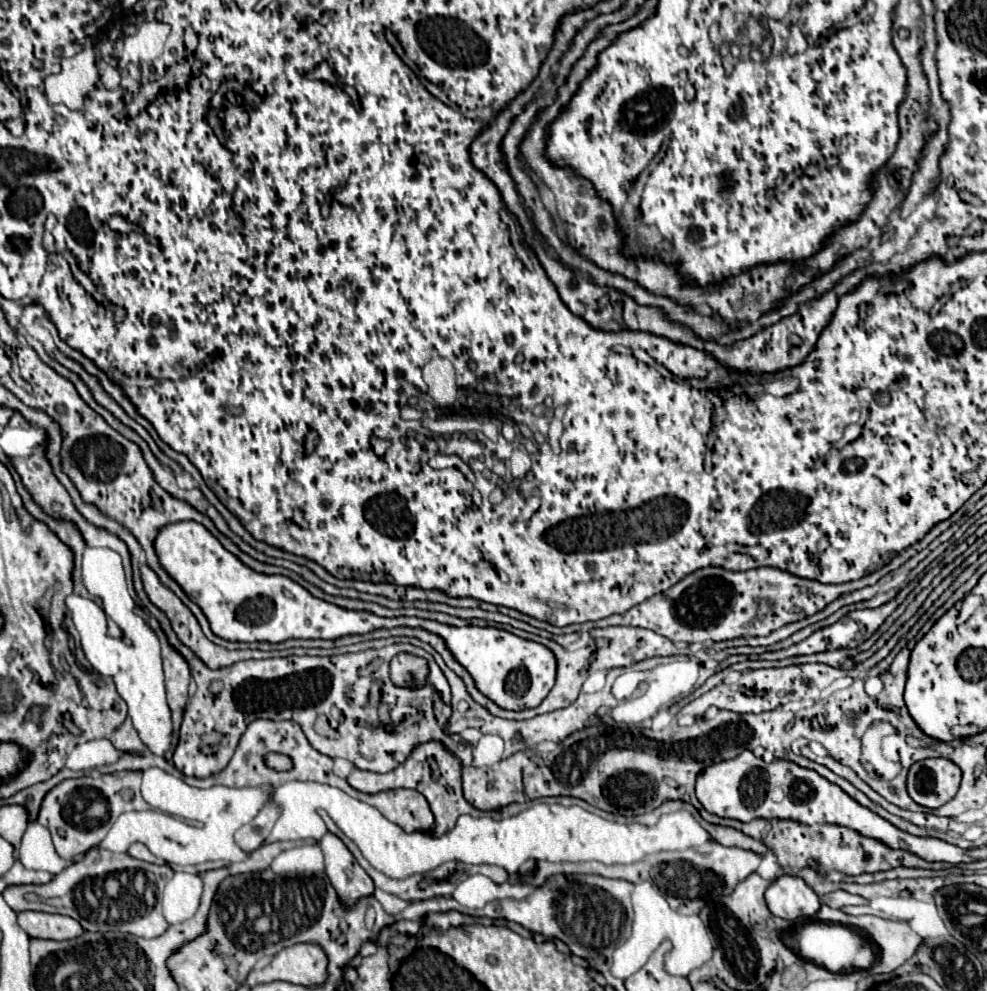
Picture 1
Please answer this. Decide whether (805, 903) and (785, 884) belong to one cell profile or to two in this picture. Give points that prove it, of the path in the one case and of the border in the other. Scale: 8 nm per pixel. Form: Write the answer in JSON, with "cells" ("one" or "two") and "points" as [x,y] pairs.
{"cells":"one","points":[[796,892]]}

